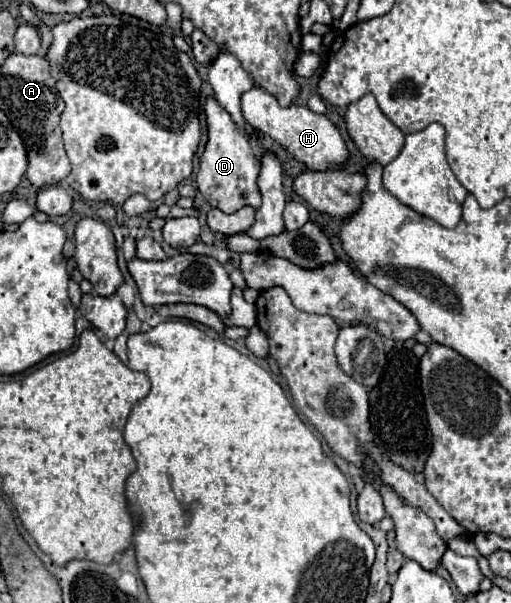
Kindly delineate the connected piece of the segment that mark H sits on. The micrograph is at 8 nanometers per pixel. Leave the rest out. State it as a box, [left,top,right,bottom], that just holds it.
[243,87,349,171]

